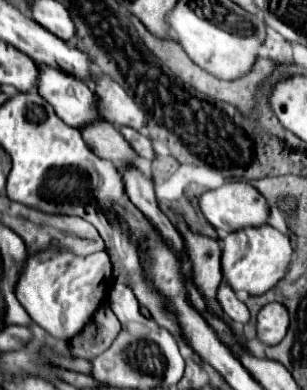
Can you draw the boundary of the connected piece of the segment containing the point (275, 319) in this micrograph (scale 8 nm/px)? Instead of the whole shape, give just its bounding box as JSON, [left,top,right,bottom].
[256,302,288,346]

